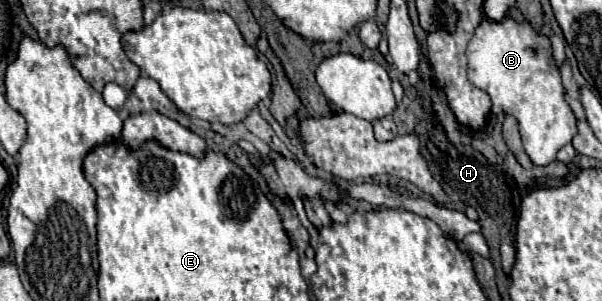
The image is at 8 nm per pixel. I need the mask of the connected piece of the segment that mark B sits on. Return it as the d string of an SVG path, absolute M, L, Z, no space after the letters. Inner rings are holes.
M505 17L497 23L483 19L469 41L467 59L469 81L491 97L493 113L507 113L517 119L523 147L531 161L541 167L553 163L559 149L571 143L577 133L577 119L565 101L565 89L549 37L533 29L529 21L517 23Z

